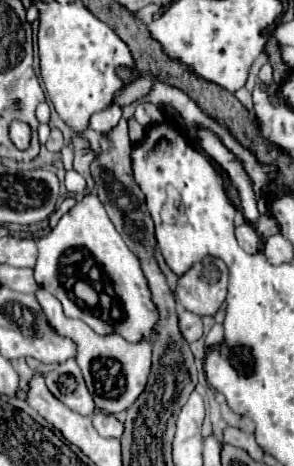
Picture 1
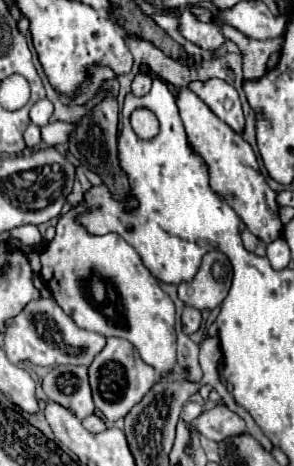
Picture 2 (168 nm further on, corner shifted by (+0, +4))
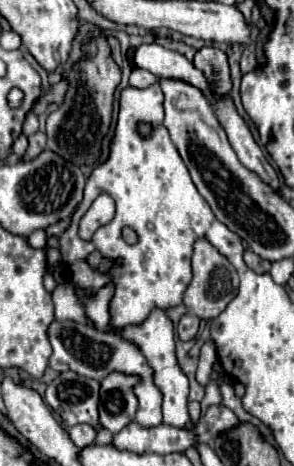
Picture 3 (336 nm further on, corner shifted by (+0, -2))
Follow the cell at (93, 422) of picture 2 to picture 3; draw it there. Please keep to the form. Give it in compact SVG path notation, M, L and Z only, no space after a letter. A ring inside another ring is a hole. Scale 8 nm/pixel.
M74 425L74 427L68 429L68 433L70 433L70 439L78 447L86 447L86 445L94 443L94 437L96 437L94 427L90 427L90 425Z

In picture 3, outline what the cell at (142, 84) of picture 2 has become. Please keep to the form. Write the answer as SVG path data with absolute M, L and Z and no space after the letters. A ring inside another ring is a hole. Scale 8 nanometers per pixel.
M132 69L130 73L130 85L132 87L138 87L138 89L144 89L144 87L150 87L152 83L156 83L158 77L152 75L150 71L144 71L144 69Z

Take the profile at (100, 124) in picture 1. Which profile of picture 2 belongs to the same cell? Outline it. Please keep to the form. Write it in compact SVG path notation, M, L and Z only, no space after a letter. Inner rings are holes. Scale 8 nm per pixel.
M54 121L42 127L42 141L48 147L56 147L56 145L64 145L70 137L70 133L74 131L74 125L78 123L64 123L64 121Z

